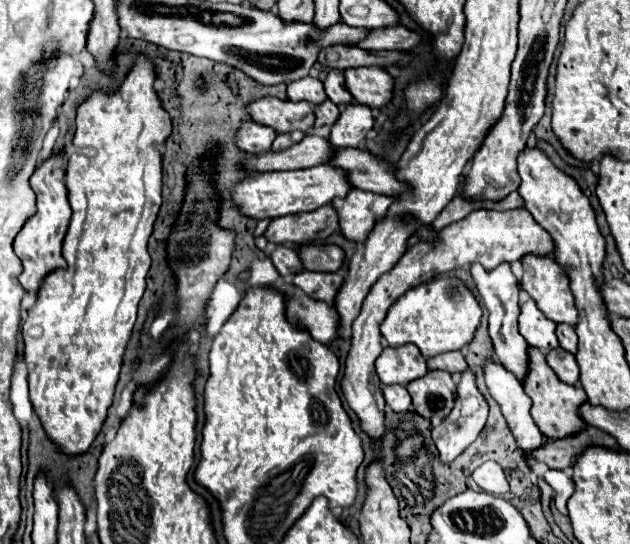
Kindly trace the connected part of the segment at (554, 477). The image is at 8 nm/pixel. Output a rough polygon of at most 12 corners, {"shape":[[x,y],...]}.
{"shape":[[548,470],[544,480],[556,492],[556,508],[568,516],[566,502],[574,494],[570,472]]}

